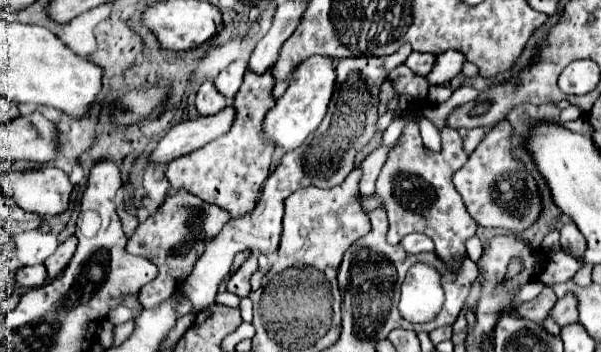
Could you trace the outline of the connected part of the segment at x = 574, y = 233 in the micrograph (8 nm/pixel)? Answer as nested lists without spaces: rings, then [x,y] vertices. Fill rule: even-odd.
[[[567,223],[567,225],[561,229],[561,239],[559,239],[559,243],[561,243],[561,249],[563,249],[565,253],[569,253],[571,257],[575,257],[575,259],[583,257],[583,253],[585,253],[585,239],[583,239],[583,235],[579,235],[575,223]]]

